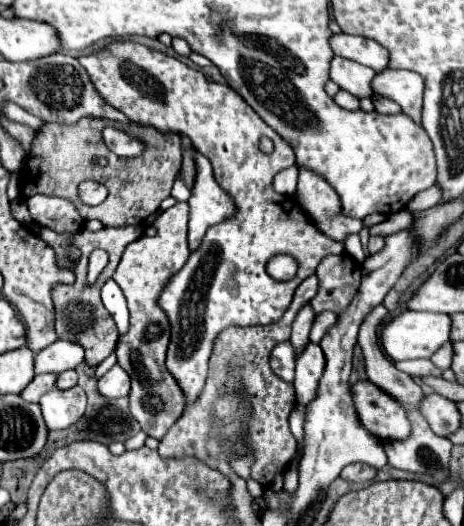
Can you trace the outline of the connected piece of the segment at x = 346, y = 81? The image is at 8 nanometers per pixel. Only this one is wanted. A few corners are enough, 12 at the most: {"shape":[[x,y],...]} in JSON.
{"shape":[[333,57],[333,81],[347,93],[371,97],[377,73]]}

